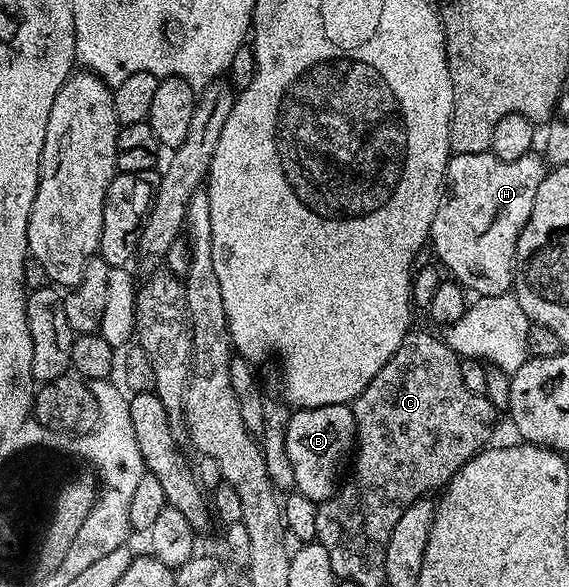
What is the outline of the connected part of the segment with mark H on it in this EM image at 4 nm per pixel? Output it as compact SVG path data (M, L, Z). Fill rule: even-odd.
M491 152L452 154L449 157L446 193L441 197L438 212L434 212L430 250L432 246L433 252L436 253L435 261L445 271L448 269L452 273L449 275L473 295L493 298L499 294L507 294L513 289L518 236L530 220L530 212L534 208L534 196L538 196L538 188L542 184L545 173L546 163L536 152L513 162L503 162Z

